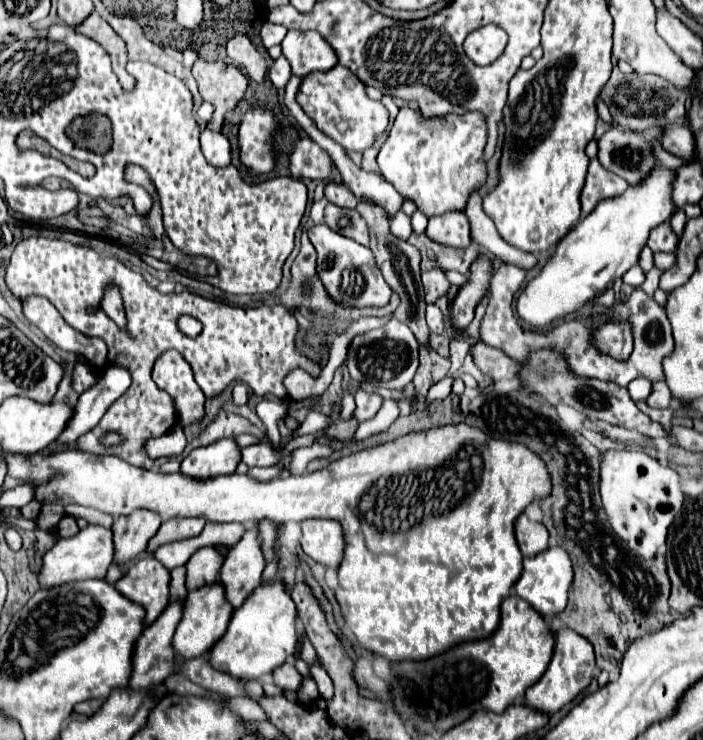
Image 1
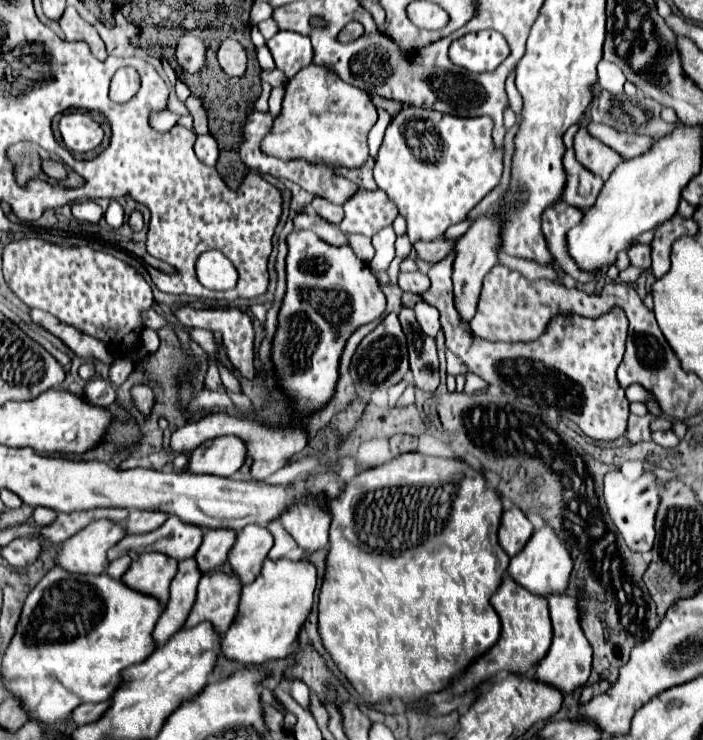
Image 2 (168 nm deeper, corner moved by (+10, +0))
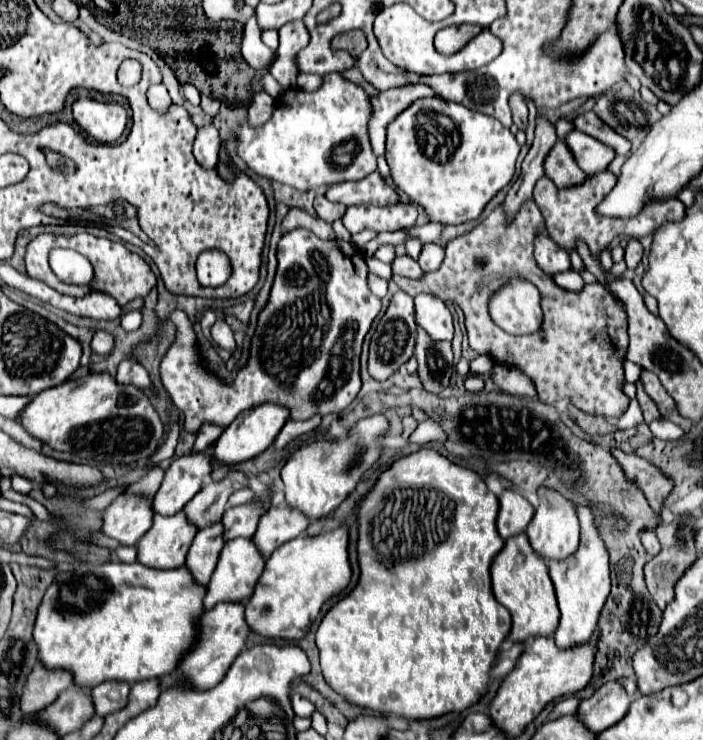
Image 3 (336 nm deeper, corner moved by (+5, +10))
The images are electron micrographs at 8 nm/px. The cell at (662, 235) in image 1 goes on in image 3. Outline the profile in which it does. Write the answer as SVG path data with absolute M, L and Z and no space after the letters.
M631 240L625 248L625 262L627 262L627 268L635 268L643 258L643 246L639 240Z

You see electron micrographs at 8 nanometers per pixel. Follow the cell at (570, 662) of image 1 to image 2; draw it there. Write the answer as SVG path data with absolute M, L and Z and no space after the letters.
M564 592L564 596L548 596L548 606L550 606L550 618L554 626L554 638L548 654L536 664L536 680L542 680L546 684L552 684L560 688L564 694L570 694L574 688L586 684L590 676L590 664L592 664L592 648L582 632L580 626L580 600L576 596L570 596Z

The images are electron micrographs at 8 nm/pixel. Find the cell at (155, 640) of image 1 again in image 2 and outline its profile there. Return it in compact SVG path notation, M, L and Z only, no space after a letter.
M186 558L178 562L178 572L170 584L170 598L166 602L166 610L162 612L154 630L154 638L158 646L164 646L166 640L184 626L196 602L196 588L200 578L202 572L196 568L194 558Z

